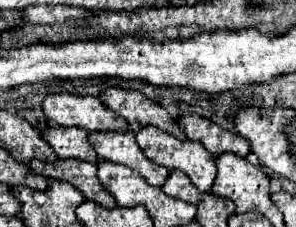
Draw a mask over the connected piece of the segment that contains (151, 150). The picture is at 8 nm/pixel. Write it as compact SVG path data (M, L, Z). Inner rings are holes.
M145 126L145 128L141 128L141 130L135 134L135 138L137 138L139 148L145 152L145 156L147 156L151 162L155 162L155 164L159 164L159 166L165 166L165 168L169 168L169 170L181 170L181 172L185 172L185 174L191 178L191 182L193 182L201 192L211 192L211 184L215 182L215 158L203 148L203 144L191 142L191 140L181 142L181 140L177 140L175 136L163 132L163 130L155 128L155 126Z

